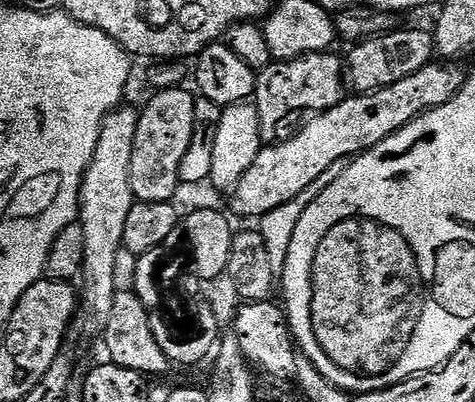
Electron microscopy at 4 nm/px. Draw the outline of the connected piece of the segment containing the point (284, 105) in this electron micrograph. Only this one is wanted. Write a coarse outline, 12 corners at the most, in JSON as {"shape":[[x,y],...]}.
{"shape":[[304,55],[255,79],[262,144],[346,98],[343,63]]}

